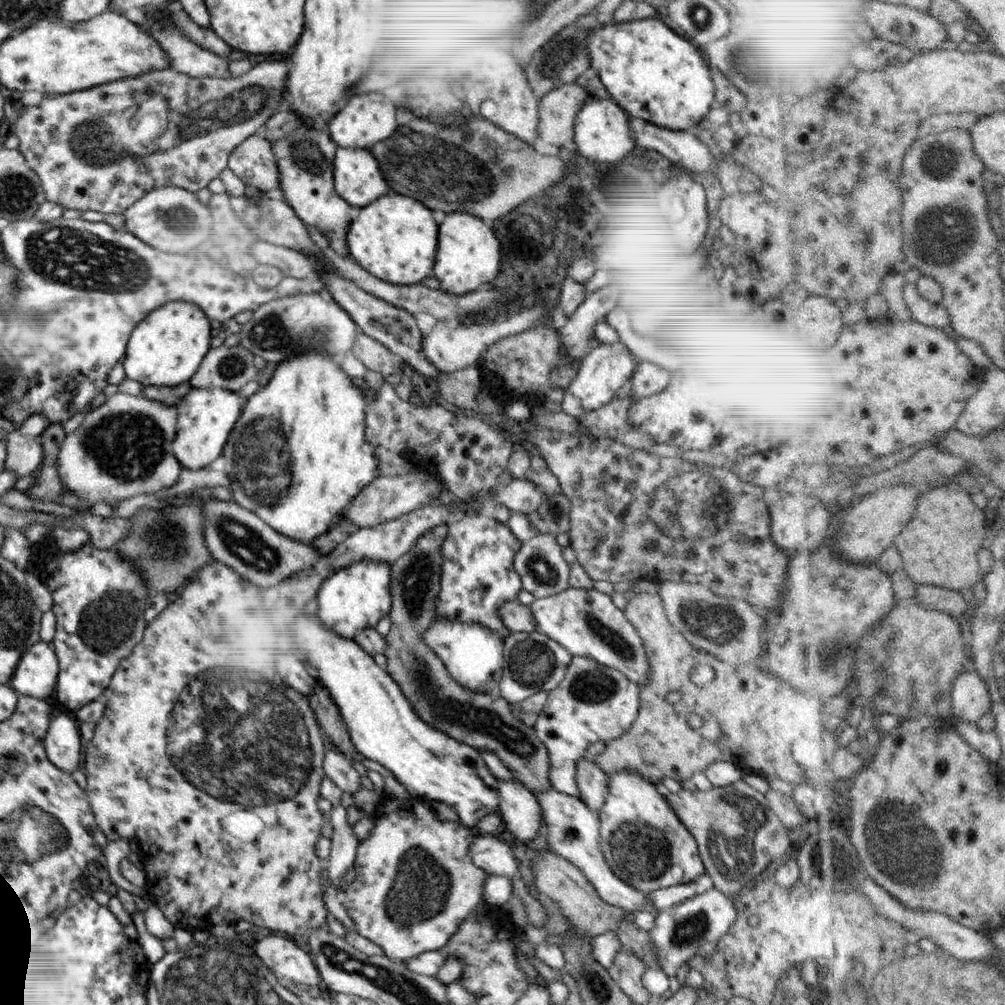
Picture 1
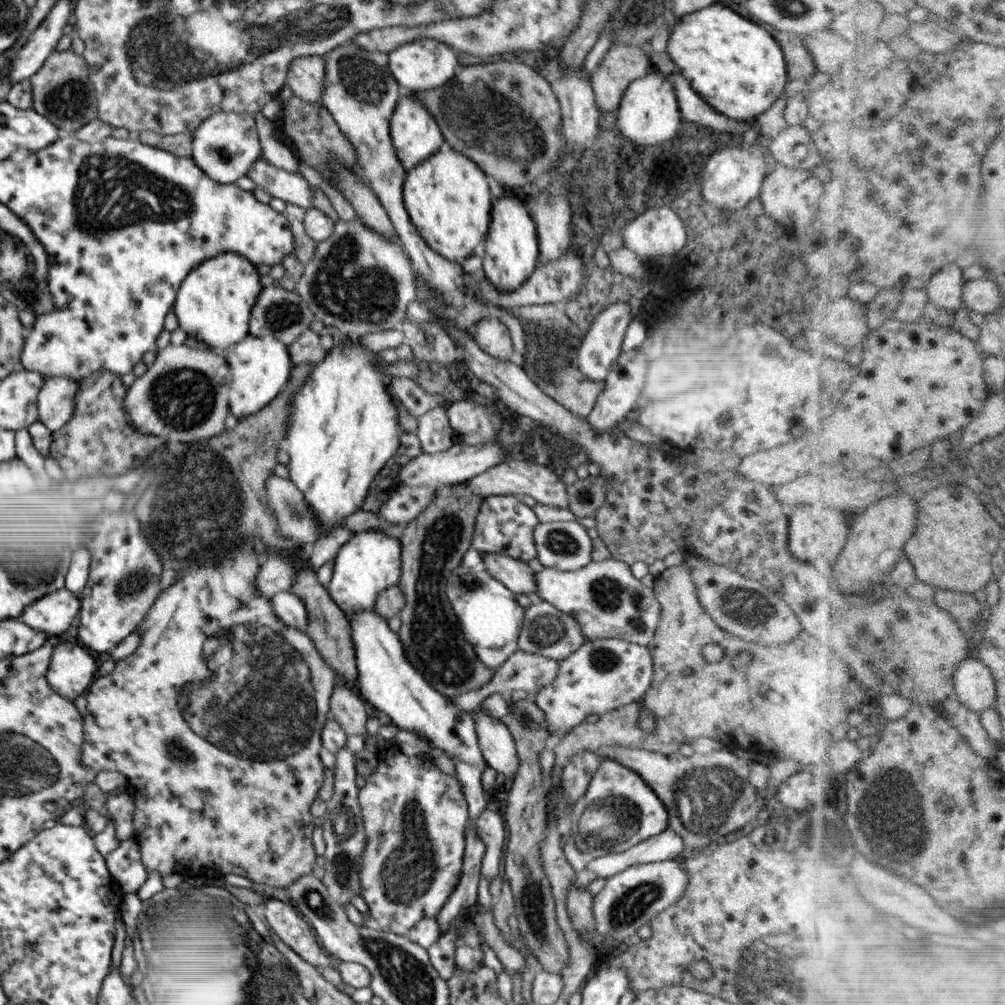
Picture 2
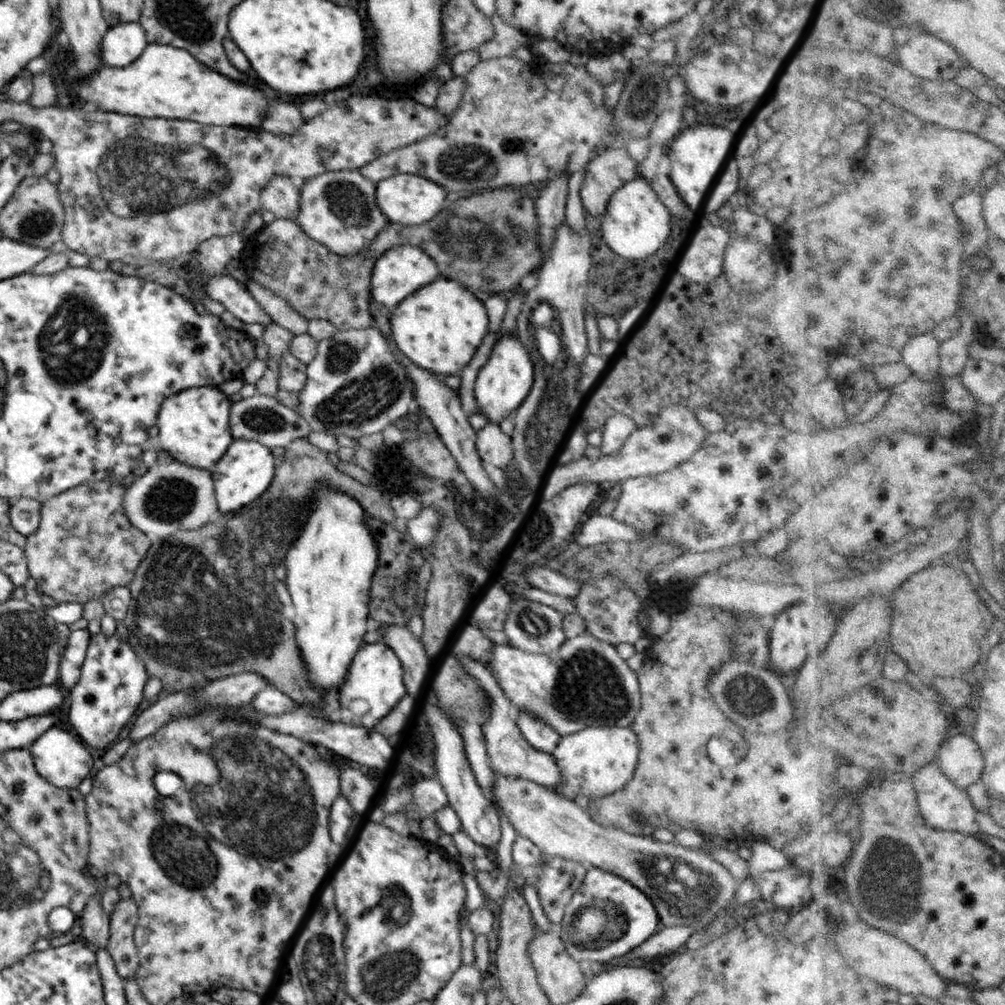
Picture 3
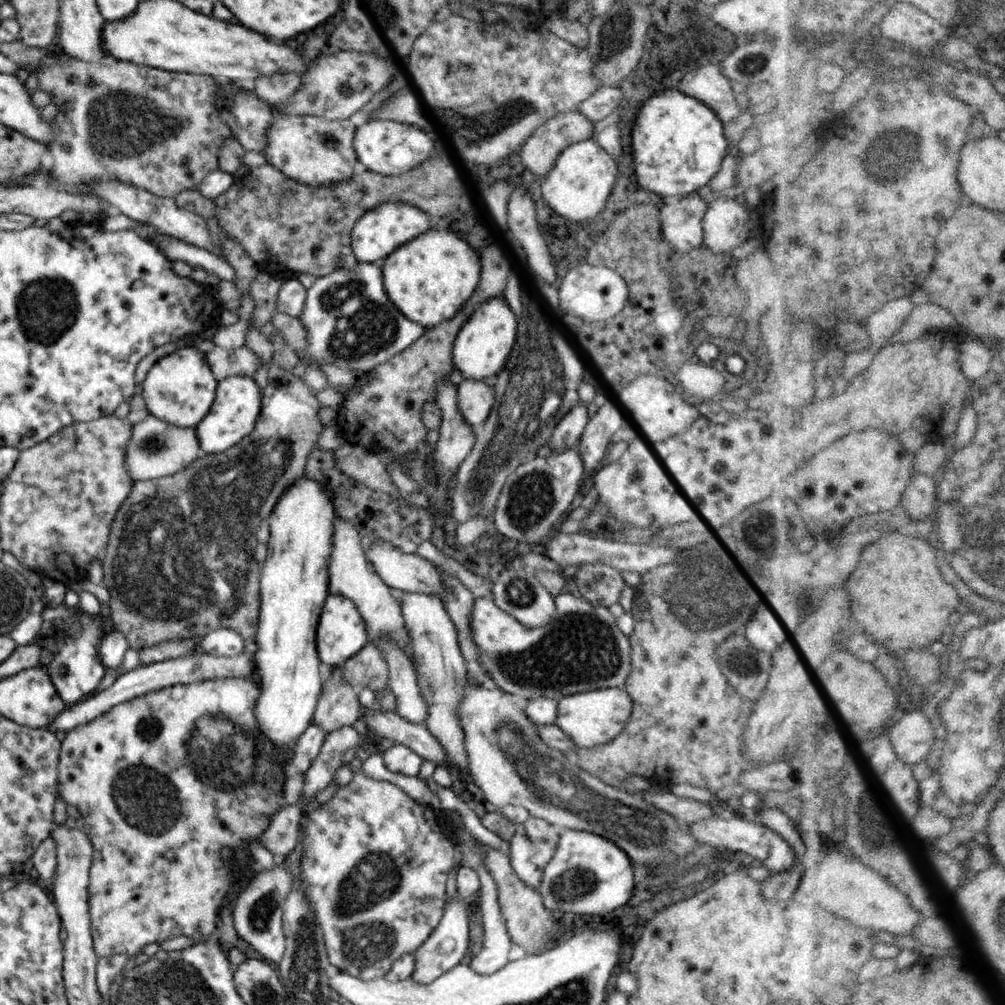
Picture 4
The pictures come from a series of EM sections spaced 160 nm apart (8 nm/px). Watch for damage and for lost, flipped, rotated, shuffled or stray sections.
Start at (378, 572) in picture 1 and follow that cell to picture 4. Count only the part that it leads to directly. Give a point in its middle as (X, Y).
(341, 632)

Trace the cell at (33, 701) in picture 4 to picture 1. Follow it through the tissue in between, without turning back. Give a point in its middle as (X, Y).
(63, 747)

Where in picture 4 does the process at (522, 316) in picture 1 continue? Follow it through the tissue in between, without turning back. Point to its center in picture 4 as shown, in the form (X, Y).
(475, 398)

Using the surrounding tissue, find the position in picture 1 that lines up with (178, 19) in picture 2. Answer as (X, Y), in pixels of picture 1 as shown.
(112, 110)

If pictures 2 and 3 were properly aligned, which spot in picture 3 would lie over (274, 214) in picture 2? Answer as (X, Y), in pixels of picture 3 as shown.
(255, 338)

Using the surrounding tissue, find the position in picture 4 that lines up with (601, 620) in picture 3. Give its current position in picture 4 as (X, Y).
(590, 582)

